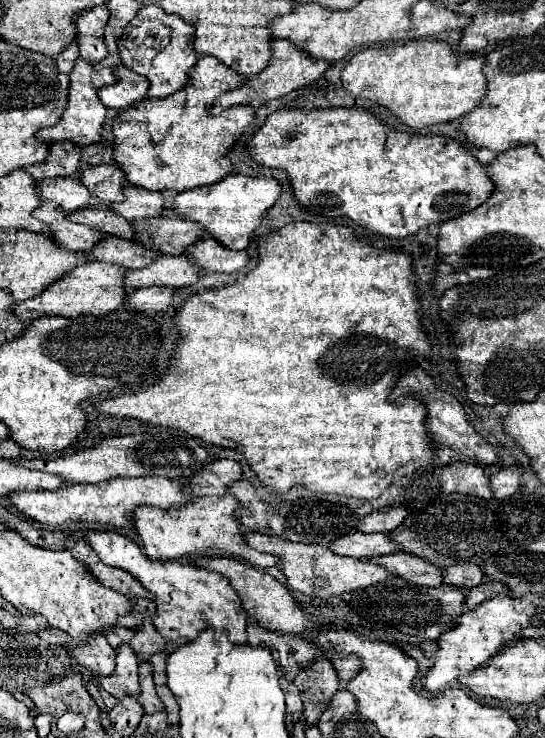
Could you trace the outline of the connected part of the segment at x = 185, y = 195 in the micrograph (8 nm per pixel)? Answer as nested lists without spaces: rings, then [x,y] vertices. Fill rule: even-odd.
[[[229,174],[211,186],[179,192],[173,202],[173,214],[201,224],[205,232],[225,248],[245,250],[247,244],[253,240],[255,228],[261,226],[263,214],[279,200],[279,194],[281,194],[281,186],[275,178],[253,178],[253,176]]]

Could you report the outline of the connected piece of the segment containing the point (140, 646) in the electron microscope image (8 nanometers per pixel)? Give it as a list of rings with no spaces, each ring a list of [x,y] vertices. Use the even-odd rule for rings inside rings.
[[[145,620],[143,628],[135,632],[135,638],[129,642],[139,662],[147,662],[155,652],[165,648],[165,638],[153,628],[153,620]]]

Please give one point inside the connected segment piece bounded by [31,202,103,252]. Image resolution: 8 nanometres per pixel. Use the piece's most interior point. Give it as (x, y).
(74, 237)

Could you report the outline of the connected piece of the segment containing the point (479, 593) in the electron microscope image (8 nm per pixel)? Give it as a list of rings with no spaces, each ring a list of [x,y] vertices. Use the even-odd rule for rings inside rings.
[[[483,582],[483,584],[467,590],[465,608],[473,610],[473,608],[477,608],[483,600],[487,600],[487,598],[491,598],[491,596],[497,596],[497,594],[509,594],[507,586],[501,584],[501,582]]]

